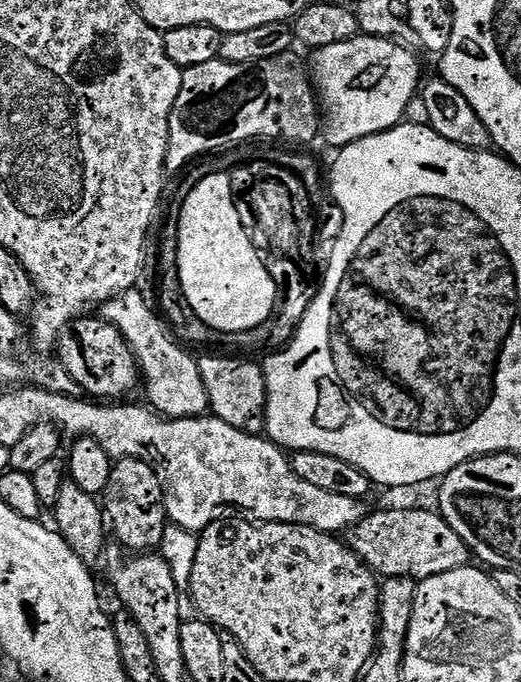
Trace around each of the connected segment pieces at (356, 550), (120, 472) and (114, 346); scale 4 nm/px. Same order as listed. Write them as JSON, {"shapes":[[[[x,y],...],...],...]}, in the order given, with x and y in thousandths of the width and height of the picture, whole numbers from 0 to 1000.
{"shapes":[[[[752,745],[747,751],[714,748],[681,768],[666,786],[664,798],[676,811],[729,848],[785,845],[791,853],[804,853],[833,842],[852,842],[873,833],[894,833],[902,827],[894,795],[887,795],[887,789],[871,783],[871,777],[837,748],[829,751],[820,751],[814,745]]],[[[240,669],[217,679],[207,711],[196,723],[196,751],[205,773],[207,768],[215,773],[232,805],[276,812],[309,802],[322,751],[315,745],[315,720],[307,716],[307,704],[280,677]]],[[[148,466],[132,472],[115,485],[106,515],[115,515],[115,534],[123,538],[121,550],[140,557],[154,569],[163,569],[177,584],[198,584],[215,589],[238,584],[253,567],[265,563],[265,535],[253,523],[251,512],[238,500],[238,493],[217,477],[194,466],[161,469]]]]}

